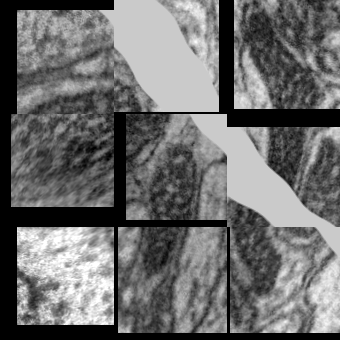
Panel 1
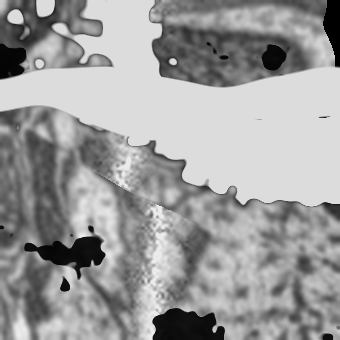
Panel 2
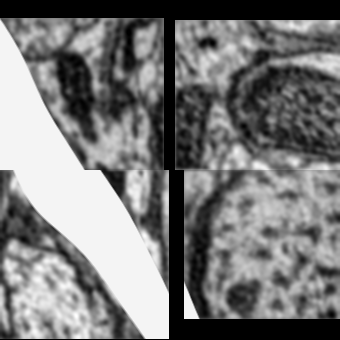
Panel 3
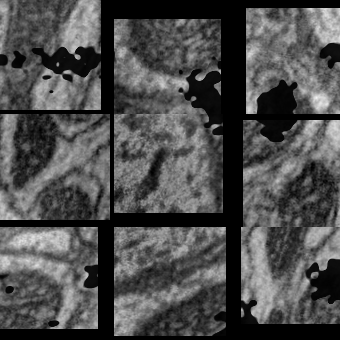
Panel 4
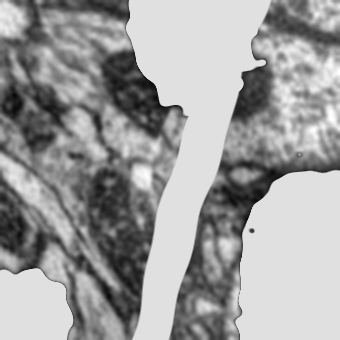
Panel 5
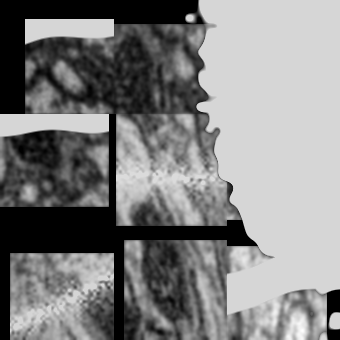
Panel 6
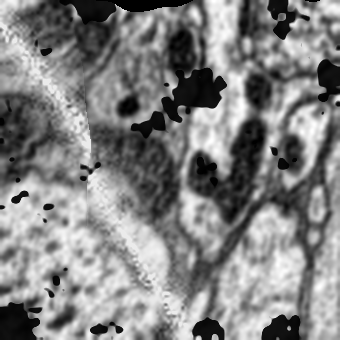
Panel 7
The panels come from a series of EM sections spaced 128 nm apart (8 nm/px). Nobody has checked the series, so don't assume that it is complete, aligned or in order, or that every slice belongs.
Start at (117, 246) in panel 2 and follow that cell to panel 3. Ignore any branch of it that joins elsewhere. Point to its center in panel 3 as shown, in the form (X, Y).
(118, 168)

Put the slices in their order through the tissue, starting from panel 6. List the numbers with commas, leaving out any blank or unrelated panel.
6, 5, 4, 1, 2, 3, 7

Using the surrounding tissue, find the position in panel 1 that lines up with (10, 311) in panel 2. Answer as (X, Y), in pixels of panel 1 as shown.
(296, 284)

